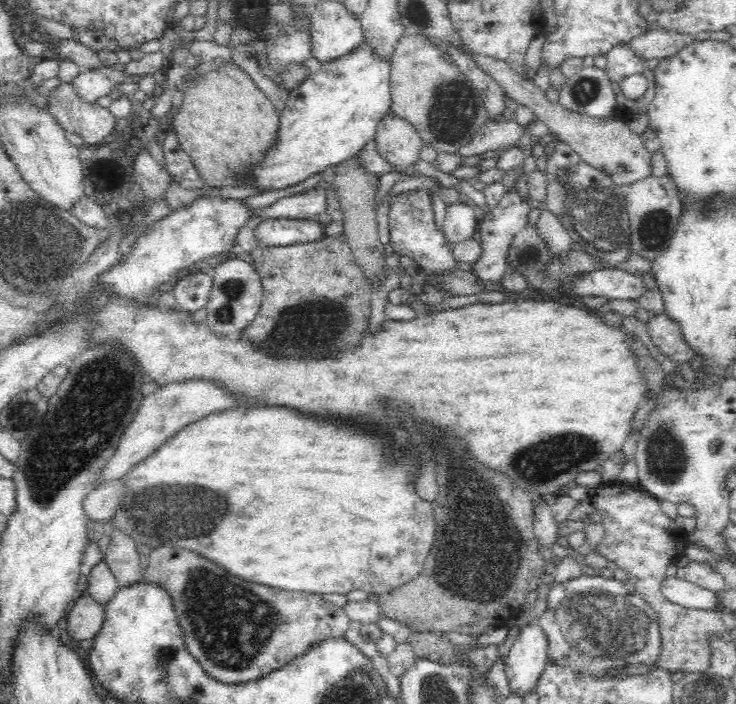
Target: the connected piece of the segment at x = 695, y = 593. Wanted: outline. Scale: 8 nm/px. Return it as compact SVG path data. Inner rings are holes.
M666 576L660 584L660 593L666 600L678 604L684 609L715 610L718 609L718 595L710 590L700 588L686 580Z

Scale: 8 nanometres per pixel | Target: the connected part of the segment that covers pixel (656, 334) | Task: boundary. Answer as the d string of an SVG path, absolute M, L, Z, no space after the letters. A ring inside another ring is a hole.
M665 312L658 316L650 315L647 329L652 344L664 358L668 358L676 364L682 364L682 362L688 362L694 358L695 354L686 347L686 343L682 343L681 330L677 324L667 318Z

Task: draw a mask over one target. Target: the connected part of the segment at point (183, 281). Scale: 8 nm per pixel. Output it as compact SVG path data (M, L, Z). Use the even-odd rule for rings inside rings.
M202 266L202 270L186 274L184 278L180 278L171 294L176 298L176 306L182 307L191 313L203 308L207 303L213 285L213 277L211 272Z

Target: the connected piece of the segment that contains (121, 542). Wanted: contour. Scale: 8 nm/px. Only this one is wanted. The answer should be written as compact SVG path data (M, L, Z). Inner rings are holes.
M107 524L107 531L110 532L111 539L103 562L110 569L112 577L116 579L118 589L138 585L142 582L145 570L140 566L137 546L128 537L118 533L113 526Z

